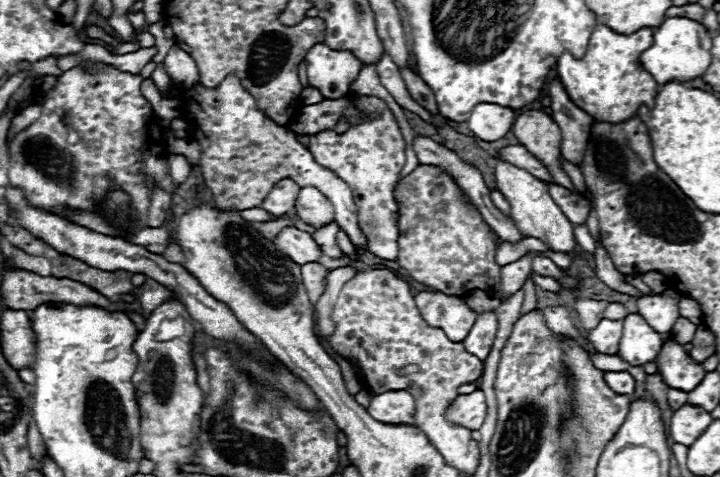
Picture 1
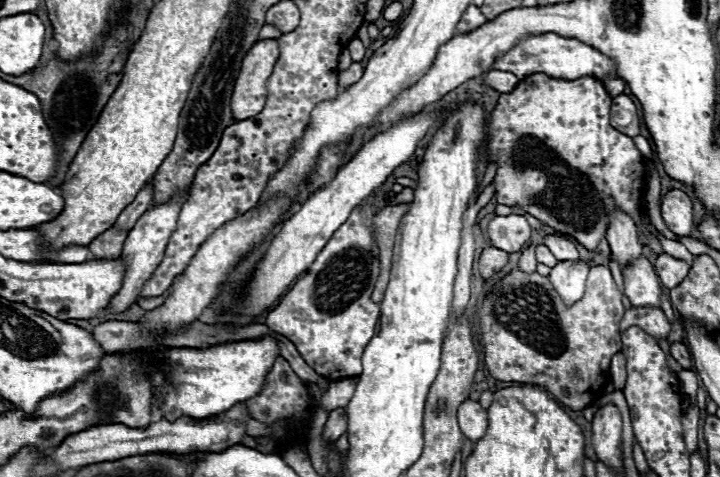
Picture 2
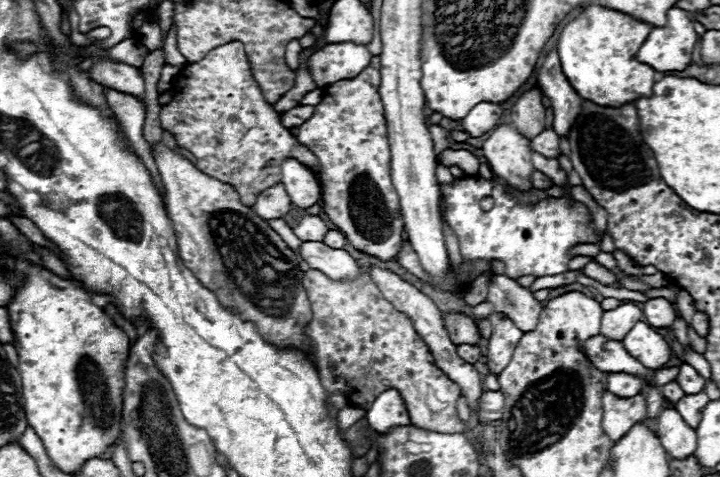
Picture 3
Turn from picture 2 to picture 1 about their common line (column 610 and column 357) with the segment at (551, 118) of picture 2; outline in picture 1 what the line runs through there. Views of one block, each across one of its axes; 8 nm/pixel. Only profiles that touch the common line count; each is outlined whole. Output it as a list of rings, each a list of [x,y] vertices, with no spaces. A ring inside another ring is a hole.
[[[354,96],[354,104],[360,110],[368,110],[378,114],[376,120],[364,122],[360,126],[350,126],[344,134],[336,134],[334,130],[324,130],[312,134],[308,138],[308,150],[314,160],[332,170],[338,178],[342,178],[350,190],[354,204],[358,206],[358,222],[362,222],[362,232],[368,240],[368,250],[384,260],[396,260],[398,256],[398,206],[394,202],[394,184],[400,178],[400,170],[404,168],[404,138],[394,120],[394,114],[386,108],[386,104],[378,98]]]

